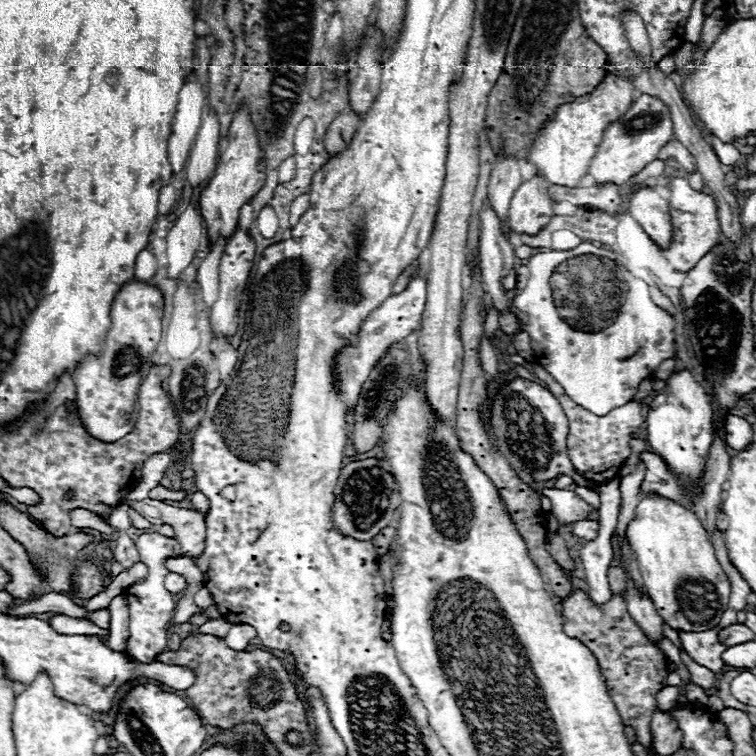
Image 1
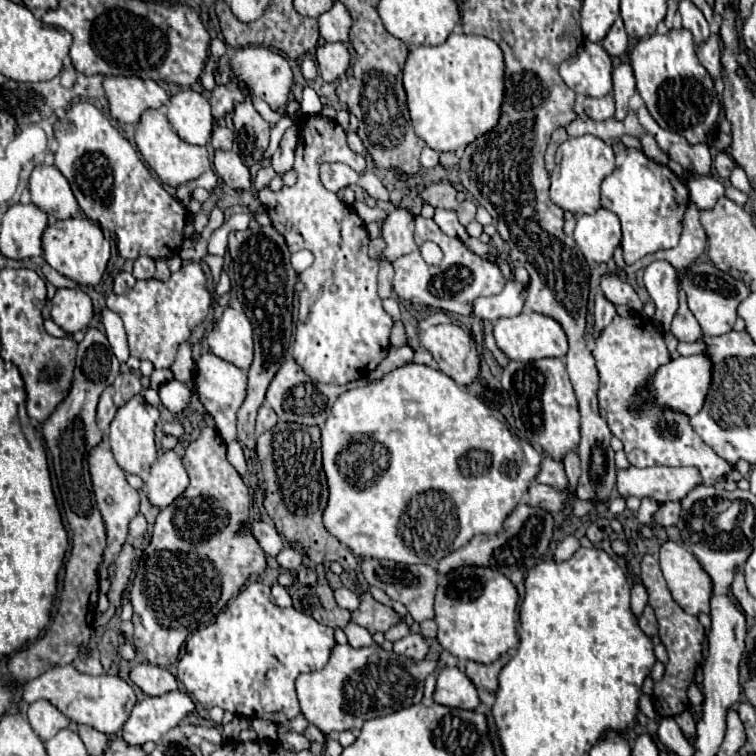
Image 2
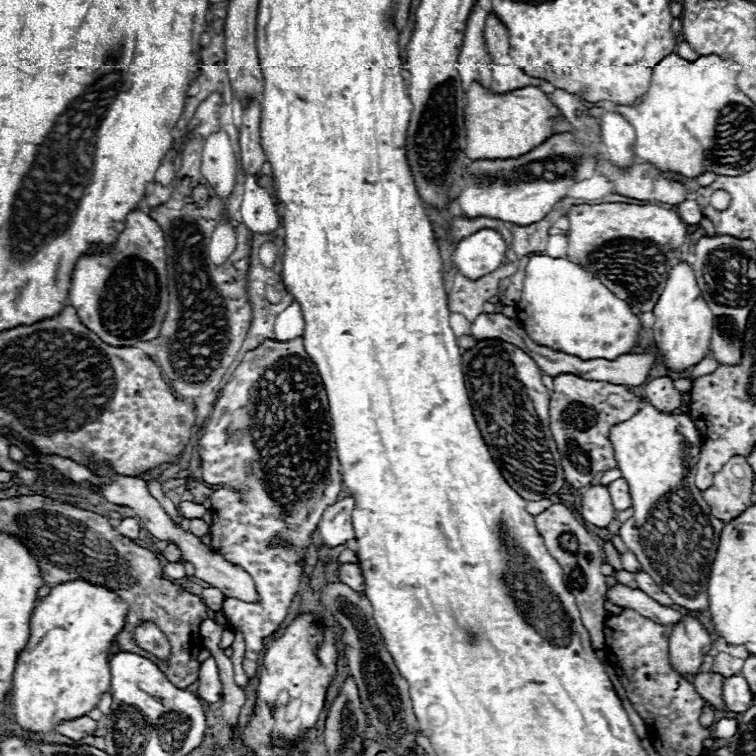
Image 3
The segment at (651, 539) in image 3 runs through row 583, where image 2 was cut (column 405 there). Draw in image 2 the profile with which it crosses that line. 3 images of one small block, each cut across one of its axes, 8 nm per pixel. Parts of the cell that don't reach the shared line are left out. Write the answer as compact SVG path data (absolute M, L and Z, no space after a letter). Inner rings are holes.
M336 644L328 664L322 670L300 674L296 678L296 694L306 720L318 726L322 732L330 734L330 732L342 732L342 730L360 730L364 720L388 716L396 710L408 708L412 704L420 704L424 698L426 678L436 672L436 666L438 666L436 660L414 660L414 658L396 654L392 650L384 650L378 644L364 646L364 648L352 648L350 644Z

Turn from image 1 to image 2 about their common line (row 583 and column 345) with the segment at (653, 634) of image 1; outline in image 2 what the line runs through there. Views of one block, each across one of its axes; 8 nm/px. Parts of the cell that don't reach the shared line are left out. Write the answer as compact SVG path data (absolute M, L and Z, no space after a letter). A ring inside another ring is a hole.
M350 622L350 624L344 628L344 632L346 632L346 636L348 636L348 644L354 646L354 648L370 646L370 644L372 644L372 634L370 634L366 628L362 628L362 626L354 624L354 622Z

